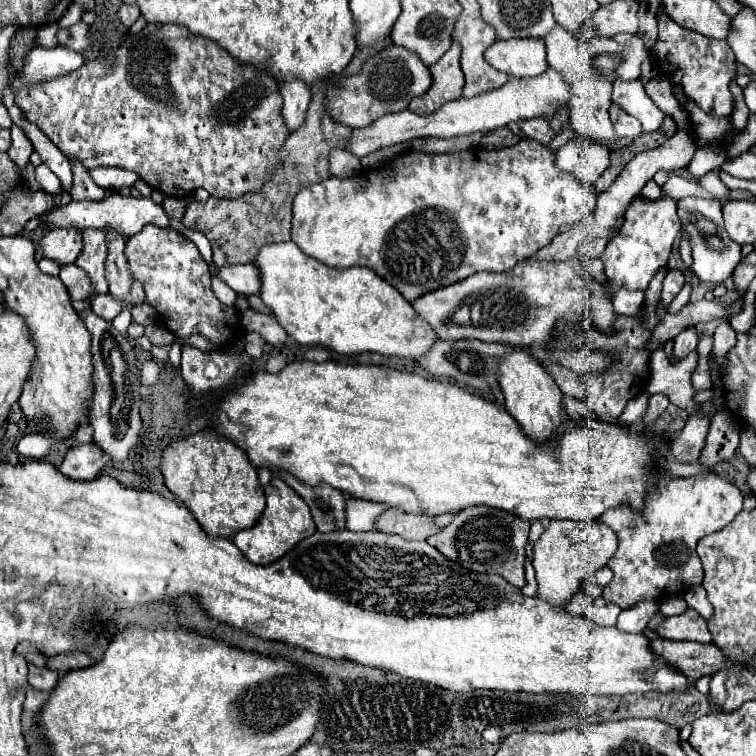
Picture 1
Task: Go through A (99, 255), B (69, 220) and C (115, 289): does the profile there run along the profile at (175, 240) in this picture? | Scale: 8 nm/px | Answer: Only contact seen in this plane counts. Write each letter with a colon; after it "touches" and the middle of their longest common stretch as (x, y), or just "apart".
A: apart
B: touches (145, 226)
C: touches (128, 261)

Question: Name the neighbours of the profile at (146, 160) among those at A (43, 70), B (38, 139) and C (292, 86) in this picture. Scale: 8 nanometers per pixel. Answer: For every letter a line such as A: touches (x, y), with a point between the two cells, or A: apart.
A: touches (52, 77)
B: touches (36, 124)
C: touches (282, 109)

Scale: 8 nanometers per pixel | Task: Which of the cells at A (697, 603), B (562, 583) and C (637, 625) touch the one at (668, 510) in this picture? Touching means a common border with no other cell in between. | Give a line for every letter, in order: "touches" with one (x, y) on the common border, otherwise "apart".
A: touches (690, 587)
B: touches (614, 534)
C: touches (642, 599)

